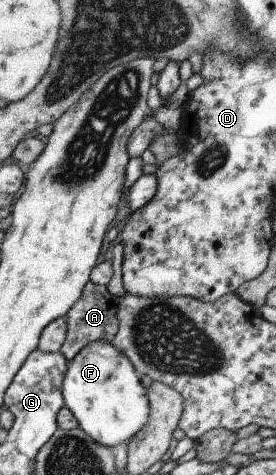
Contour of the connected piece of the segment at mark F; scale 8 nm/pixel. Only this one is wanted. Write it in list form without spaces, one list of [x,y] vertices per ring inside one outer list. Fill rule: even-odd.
[[[106,340],[87,343],[67,363],[61,385],[64,406],[75,417],[78,428],[91,437],[92,443],[112,448],[140,432],[147,422],[149,407],[147,390],[140,384],[139,377],[127,357]]]

